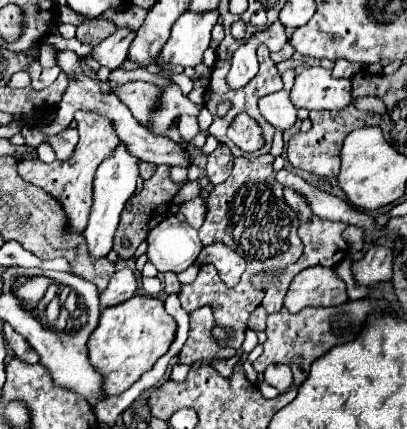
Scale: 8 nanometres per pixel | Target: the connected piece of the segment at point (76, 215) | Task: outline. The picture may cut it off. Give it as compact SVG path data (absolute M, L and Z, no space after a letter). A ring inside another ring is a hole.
M77 111L75 113L75 121L77 121L77 131L81 133L81 139L71 155L71 159L67 161L59 161L55 159L53 163L43 163L39 159L21 159L17 165L19 175L33 183L35 187L47 191L51 197L59 199L63 213L67 215L67 227L69 231L81 233L87 227L87 219L89 219L89 211L91 211L91 203L93 203L93 177L95 171L99 167L99 163L111 155L111 151L115 151L115 147L119 145L119 139L111 127L111 123L101 117L99 113L93 111ZM117 139L117 141L115 141Z

